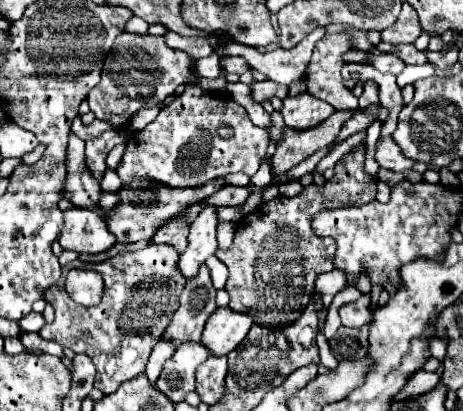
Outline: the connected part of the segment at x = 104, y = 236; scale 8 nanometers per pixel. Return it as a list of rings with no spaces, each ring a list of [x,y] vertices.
[[[71,208],[63,212],[63,216],[65,220],[59,234],[59,244],[65,250],[75,250],[79,254],[99,254],[117,242],[109,232],[107,222],[91,210]]]

